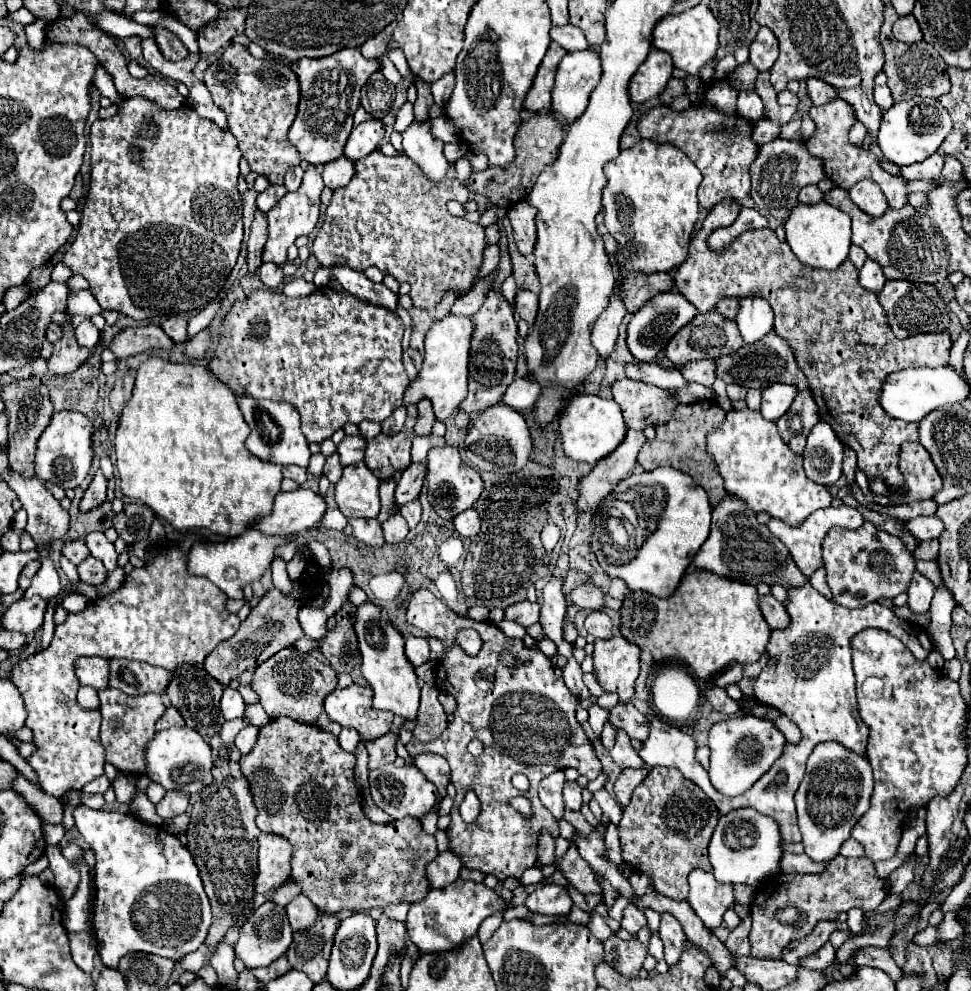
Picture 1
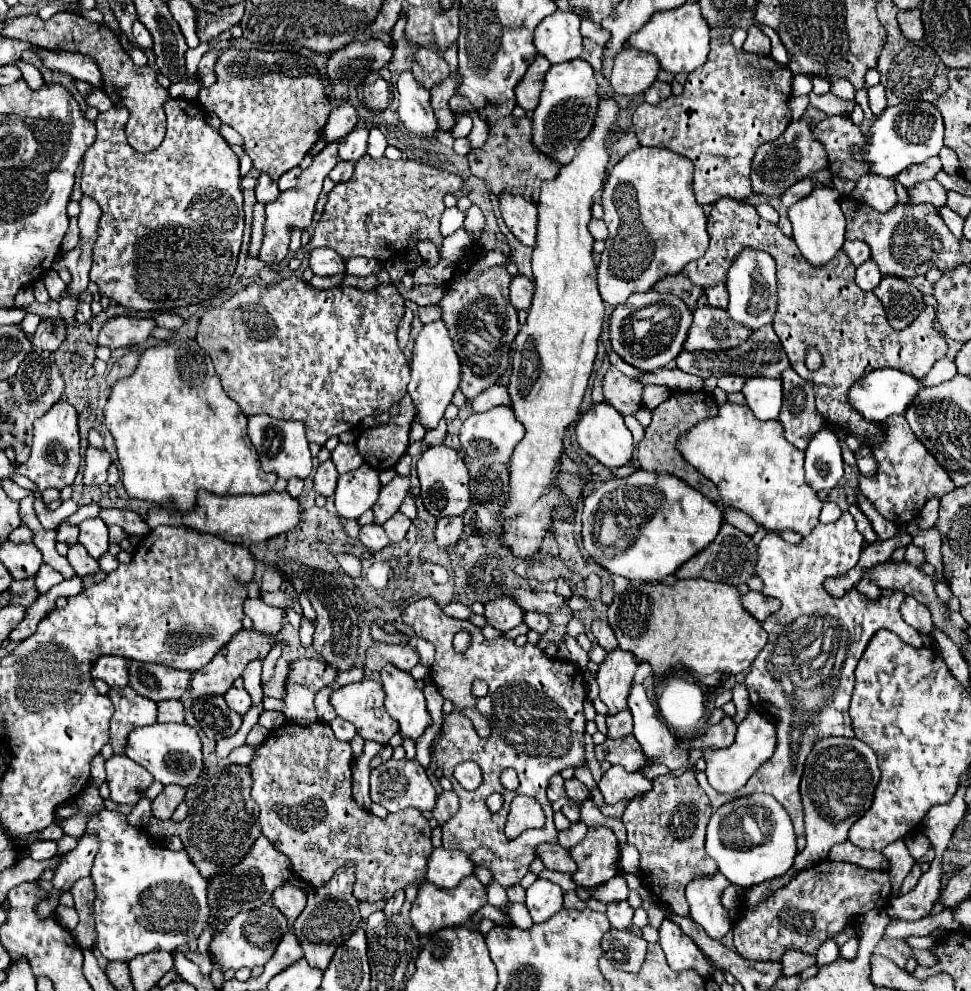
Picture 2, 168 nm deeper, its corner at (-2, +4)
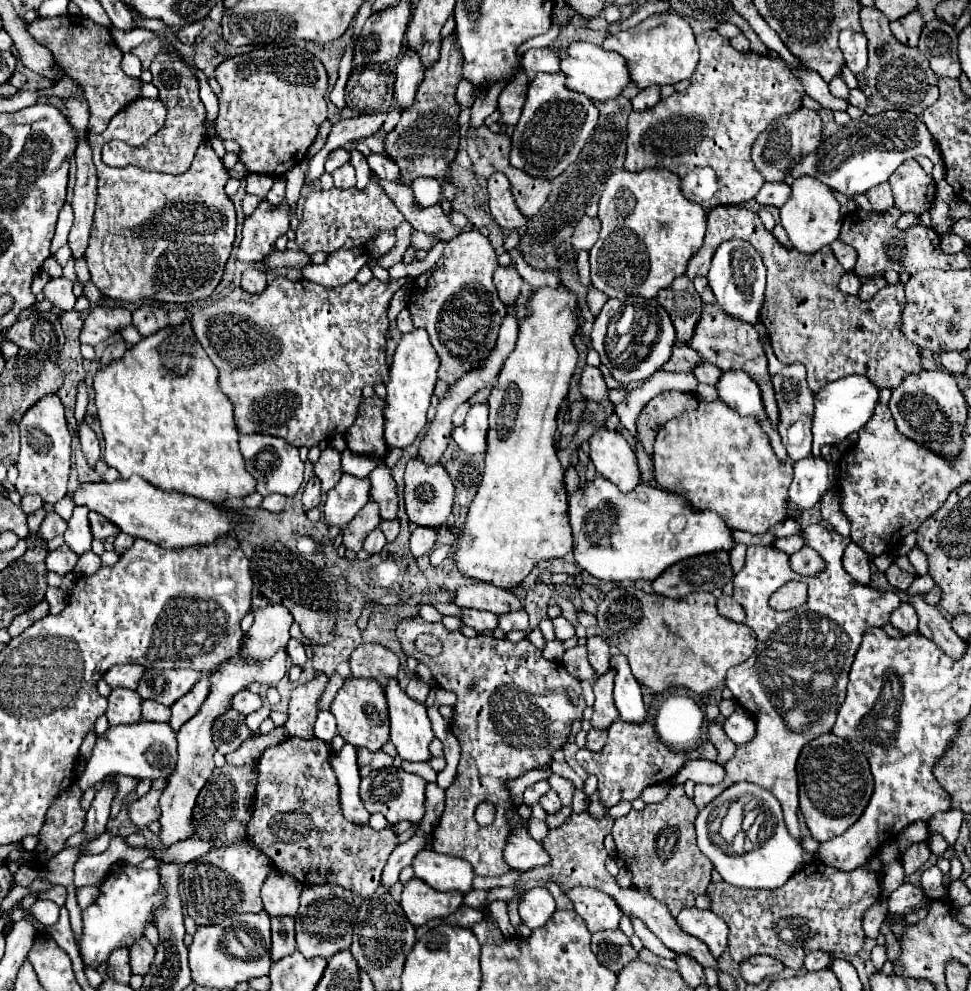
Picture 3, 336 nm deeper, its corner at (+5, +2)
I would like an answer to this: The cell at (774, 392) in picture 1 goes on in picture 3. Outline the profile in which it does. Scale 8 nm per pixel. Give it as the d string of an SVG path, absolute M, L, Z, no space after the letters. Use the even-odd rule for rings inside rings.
M726 370L722 372L722 378L718 378L718 398L730 406L732 410L736 410L740 416L754 416L762 422L762 430L770 436L770 444L778 456L780 462L788 460L786 448L782 446L778 432L772 428L770 420L766 418L764 412L764 404L762 404L762 396L758 390L758 384L744 372L736 372L736 370Z

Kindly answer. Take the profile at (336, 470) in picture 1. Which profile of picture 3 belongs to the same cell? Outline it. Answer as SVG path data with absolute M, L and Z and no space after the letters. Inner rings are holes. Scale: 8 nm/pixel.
M314 476L308 480L308 484L304 486L304 492L302 492L302 504L304 504L304 512L316 508L320 504L320 480Z

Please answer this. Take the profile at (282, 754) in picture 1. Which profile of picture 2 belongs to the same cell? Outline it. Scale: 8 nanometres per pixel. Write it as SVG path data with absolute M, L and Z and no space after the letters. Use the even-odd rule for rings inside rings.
M285 724L279 730L271 732L269 738L257 748L249 768L253 774L253 800L259 804L259 822L263 834L273 840L275 848L289 856L293 872L309 882L315 888L325 886L337 868L341 868L347 860L357 864L357 880L353 886L353 894L359 902L381 902L389 900L397 890L405 890L409 884L417 886L427 882L427 860L433 852L431 844L431 826L423 818L417 808L405 808L397 814L389 814L387 818L377 818L369 810L357 806L351 796L351 764L353 752L349 742L341 742L335 738L329 724Z

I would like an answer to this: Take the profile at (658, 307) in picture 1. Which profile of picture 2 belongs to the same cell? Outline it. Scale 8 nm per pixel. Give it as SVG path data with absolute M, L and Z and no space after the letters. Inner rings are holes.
M655 290L633 294L625 304L617 306L611 316L611 344L613 350L629 364L639 370L655 372L657 368L669 364L683 348L689 324L693 322L693 312L673 294L659 294ZM637 314L641 320L633 320Z

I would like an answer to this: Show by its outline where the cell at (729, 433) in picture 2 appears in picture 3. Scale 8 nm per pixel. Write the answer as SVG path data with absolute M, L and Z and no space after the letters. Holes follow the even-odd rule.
M722 400L700 402L698 410L684 412L668 420L656 436L654 444L654 478L658 488L678 494L688 500L694 510L714 510L722 514L730 528L752 534L762 534L776 522L794 514L788 506L788 486L792 482L792 464L778 462L766 432L758 426L758 420L736 414Z

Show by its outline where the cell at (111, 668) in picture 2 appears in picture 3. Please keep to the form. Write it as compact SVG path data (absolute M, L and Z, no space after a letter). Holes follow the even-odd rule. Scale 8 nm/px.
M126 664L126 666L114 666L104 674L104 680L112 686L112 688L120 688L126 686L130 690L138 688L138 678L142 678L144 674L144 666L140 664Z

